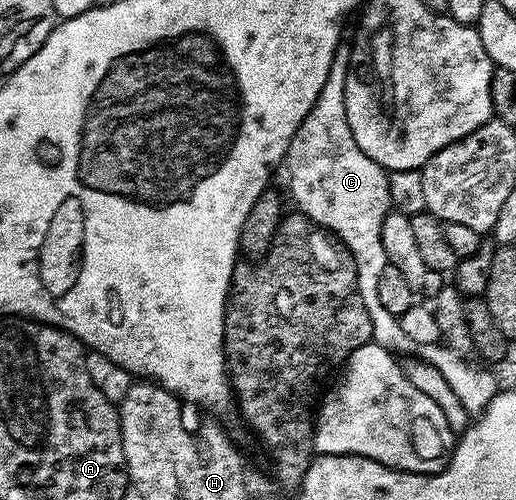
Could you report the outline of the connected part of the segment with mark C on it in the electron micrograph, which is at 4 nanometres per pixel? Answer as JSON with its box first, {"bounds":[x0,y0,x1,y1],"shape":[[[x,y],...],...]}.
{"bounds":[286,43,500,416],"shape":[[[347,43],[337,44],[334,50],[334,58],[330,66],[330,74],[326,74],[326,86],[322,86],[322,94],[314,102],[310,114],[298,126],[294,138],[288,147],[286,165],[288,164],[288,188],[292,191],[292,200],[297,204],[299,211],[308,216],[314,223],[322,228],[327,228],[331,235],[335,236],[341,244],[350,250],[356,267],[356,281],[358,282],[358,298],[362,298],[362,306],[366,306],[366,314],[372,319],[371,341],[396,354],[409,355],[414,353],[419,359],[425,360],[434,366],[446,382],[450,390],[454,391],[462,406],[470,416],[483,415],[484,408],[500,390],[498,380],[494,373],[482,368],[475,369],[465,357],[450,350],[443,343],[414,343],[402,329],[399,317],[390,314],[390,310],[382,307],[382,301],[378,299],[378,274],[387,266],[386,250],[382,250],[382,222],[388,216],[392,208],[390,190],[388,189],[388,175],[386,169],[374,162],[374,158],[366,158],[354,142],[354,134],[350,134],[350,122],[346,122],[346,74],[348,73],[348,62],[352,59],[352,50]]]}

